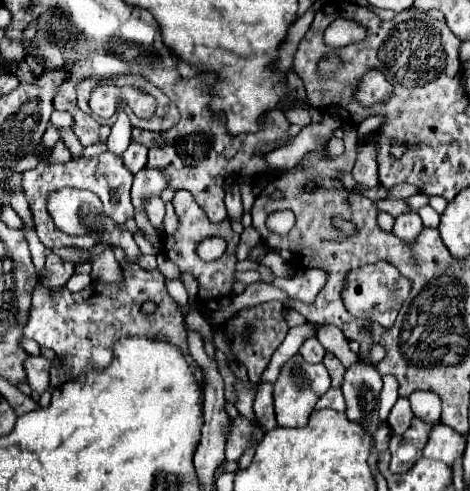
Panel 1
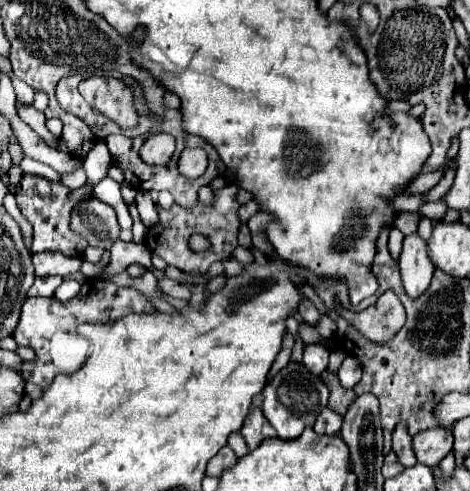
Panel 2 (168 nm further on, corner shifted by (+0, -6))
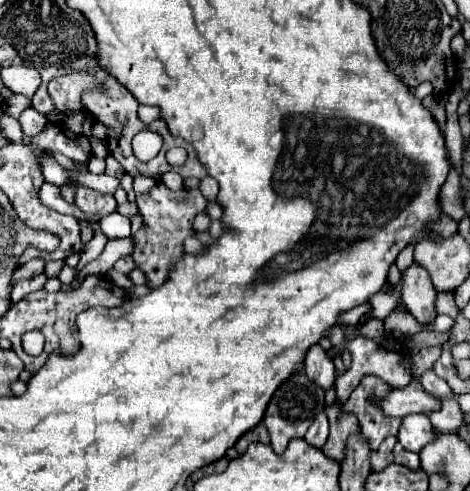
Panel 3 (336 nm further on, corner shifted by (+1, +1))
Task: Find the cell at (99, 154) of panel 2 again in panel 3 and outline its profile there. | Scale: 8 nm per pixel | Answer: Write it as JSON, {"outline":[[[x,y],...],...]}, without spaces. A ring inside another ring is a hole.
{"outline":[[[88,222],[88,224],[93,228],[95,234],[91,241],[84,245],[83,250],[80,253],[80,261],[75,267],[76,272],[80,272],[84,266],[89,262],[93,261],[103,252],[106,243],[108,242],[107,237],[99,226],[99,222]]]}

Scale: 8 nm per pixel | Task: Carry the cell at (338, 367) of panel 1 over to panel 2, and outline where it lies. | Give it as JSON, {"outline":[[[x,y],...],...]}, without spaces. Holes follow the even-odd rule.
{"outline":[[[324,371],[324,373],[322,373],[322,379],[324,379],[324,383],[326,383],[328,389],[330,389],[330,399],[328,399],[330,403],[328,403],[328,405],[338,407],[340,415],[344,415],[348,403],[352,403],[352,399],[354,399],[356,395],[352,393],[352,389],[344,389],[344,387],[340,385],[338,377],[336,377],[334,373],[330,373],[330,371]]]}

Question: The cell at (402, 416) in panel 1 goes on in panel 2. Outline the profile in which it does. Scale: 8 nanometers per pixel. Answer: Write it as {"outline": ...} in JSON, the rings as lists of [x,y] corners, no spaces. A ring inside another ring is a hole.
{"outline":[[[400,421],[396,425],[396,429],[392,433],[392,449],[404,467],[416,465],[416,455],[412,449],[412,435],[408,433],[408,423]]]}

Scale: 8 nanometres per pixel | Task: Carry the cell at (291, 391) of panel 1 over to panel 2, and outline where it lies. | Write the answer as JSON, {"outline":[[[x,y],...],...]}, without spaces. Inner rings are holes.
{"outline":[[[290,361],[284,369],[280,369],[272,383],[264,387],[262,395],[262,411],[280,439],[296,439],[304,431],[304,427],[314,425],[316,415],[320,415],[320,411],[328,405],[328,387],[324,385],[324,381],[296,361]]]}

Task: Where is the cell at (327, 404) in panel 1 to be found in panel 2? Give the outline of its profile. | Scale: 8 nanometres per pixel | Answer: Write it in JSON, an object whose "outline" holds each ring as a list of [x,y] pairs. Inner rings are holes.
{"outline":[[[324,407],[324,411],[318,415],[318,419],[316,419],[316,425],[314,425],[314,429],[316,429],[316,433],[338,433],[340,431],[340,427],[342,427],[342,415],[340,413],[336,413],[332,407]]]}

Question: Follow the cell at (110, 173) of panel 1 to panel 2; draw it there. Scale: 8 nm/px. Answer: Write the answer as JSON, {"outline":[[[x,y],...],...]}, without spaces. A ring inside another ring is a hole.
{"outline":[[[24,173],[18,185],[18,193],[16,193],[16,201],[18,207],[22,211],[22,215],[32,223],[34,227],[34,241],[32,241],[32,253],[40,253],[40,251],[60,251],[66,257],[82,257],[86,247],[84,241],[80,239],[80,235],[72,233],[70,229],[70,211],[76,203],[88,199],[92,195],[90,185],[84,185],[72,193],[68,193],[68,187],[62,183],[54,183],[48,181],[44,177],[36,177],[36,175],[28,175]]]}

